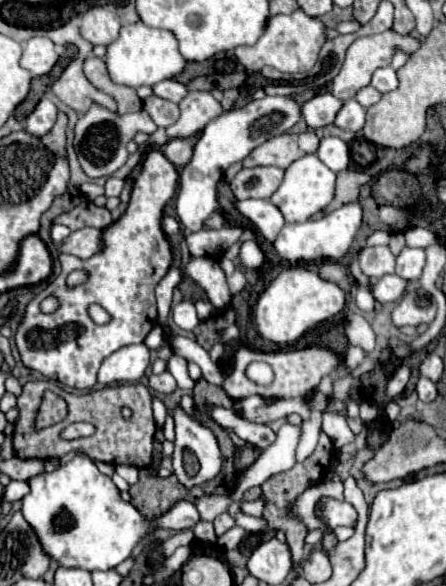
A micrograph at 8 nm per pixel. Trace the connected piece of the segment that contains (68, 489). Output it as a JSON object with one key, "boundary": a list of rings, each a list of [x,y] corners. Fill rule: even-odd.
{"boundary":[[[77,454],[69,462],[61,464],[53,472],[39,474],[29,480],[29,494],[23,498],[21,508],[25,520],[35,530],[43,552],[55,560],[61,568],[81,570],[111,570],[127,560],[137,542],[151,528],[189,530],[199,522],[199,512],[191,502],[177,502],[155,524],[143,520],[143,516],[119,496],[113,480],[99,472],[89,456]]]}

